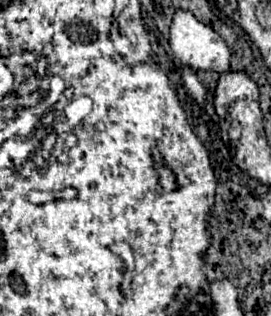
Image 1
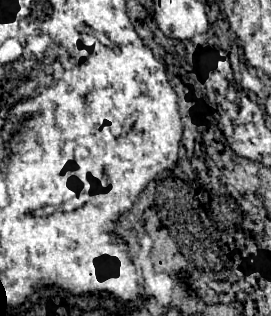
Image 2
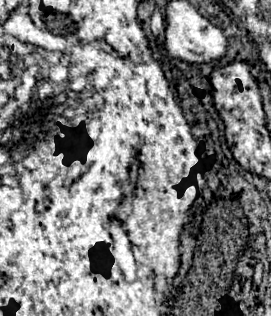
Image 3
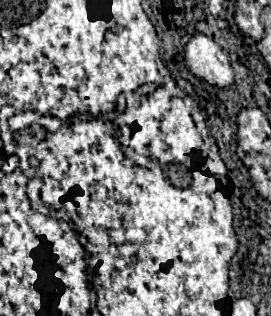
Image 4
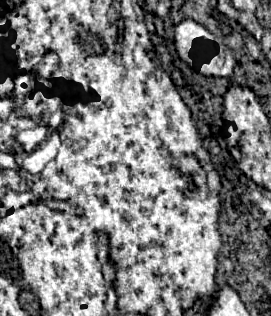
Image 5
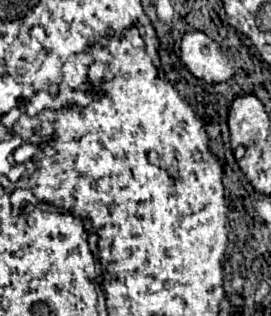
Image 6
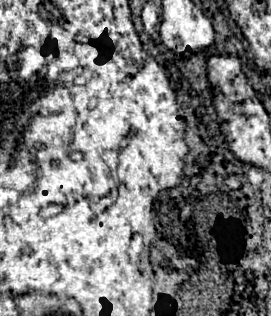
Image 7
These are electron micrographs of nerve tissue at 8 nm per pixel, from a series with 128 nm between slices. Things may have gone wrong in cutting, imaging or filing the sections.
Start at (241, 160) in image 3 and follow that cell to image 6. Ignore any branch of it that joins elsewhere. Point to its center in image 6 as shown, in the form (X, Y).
(251, 127)

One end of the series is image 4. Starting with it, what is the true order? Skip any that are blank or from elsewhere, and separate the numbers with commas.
4, 6, 5, 1, 3, 7, 2

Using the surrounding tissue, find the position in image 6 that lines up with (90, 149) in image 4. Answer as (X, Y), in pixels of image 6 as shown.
(92, 148)

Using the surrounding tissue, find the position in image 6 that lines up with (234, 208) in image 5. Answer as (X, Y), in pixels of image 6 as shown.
(231, 206)

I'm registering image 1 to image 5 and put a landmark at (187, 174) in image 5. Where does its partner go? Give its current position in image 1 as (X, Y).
(190, 177)

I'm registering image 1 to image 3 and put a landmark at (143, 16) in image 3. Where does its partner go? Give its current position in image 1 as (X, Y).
(143, 13)

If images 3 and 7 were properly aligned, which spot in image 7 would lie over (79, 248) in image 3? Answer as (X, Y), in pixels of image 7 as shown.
(85, 247)

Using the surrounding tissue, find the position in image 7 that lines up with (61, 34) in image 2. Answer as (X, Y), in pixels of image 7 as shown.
(62, 35)

